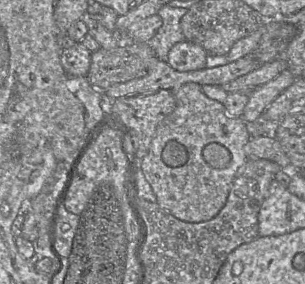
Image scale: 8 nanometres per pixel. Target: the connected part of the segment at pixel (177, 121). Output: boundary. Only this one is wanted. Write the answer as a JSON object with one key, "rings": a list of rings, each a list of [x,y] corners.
{"rings":[[[186,83],[177,89],[171,89],[171,91],[173,91],[176,99],[176,108],[157,127],[147,155],[141,161],[139,161],[140,169],[150,184],[157,198],[157,203],[161,208],[184,222],[206,222],[216,217],[222,208],[226,205],[232,186],[237,177],[237,173],[249,159],[245,152],[245,146],[251,139],[249,124],[247,124],[242,117],[230,116],[224,104],[207,97],[207,95],[202,90],[202,86],[197,83]]]}

